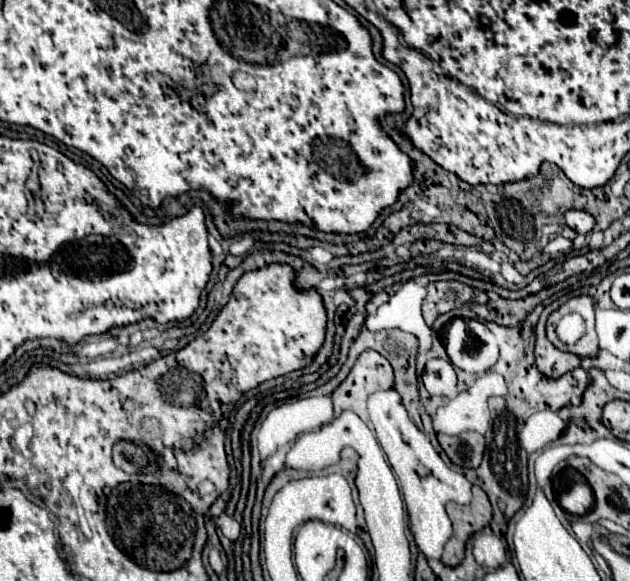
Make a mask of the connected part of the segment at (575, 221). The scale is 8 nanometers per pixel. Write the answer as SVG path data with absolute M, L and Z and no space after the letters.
M568 210L564 214L564 220L578 234L588 234L594 228L594 224L596 224L596 220L592 218L592 214L588 214L584 210Z

